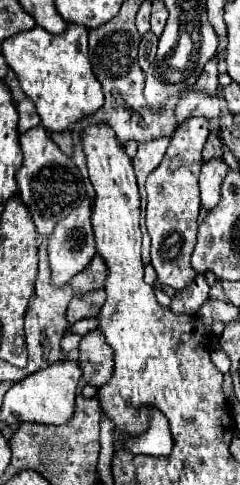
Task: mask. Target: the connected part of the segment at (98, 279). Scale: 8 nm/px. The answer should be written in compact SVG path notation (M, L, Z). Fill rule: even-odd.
M96 252L92 262L88 264L88 270L82 270L80 274L76 274L76 278L72 278L70 284L76 294L86 294L90 290L100 290L106 282L106 276L108 276L108 268L104 266L104 260Z

